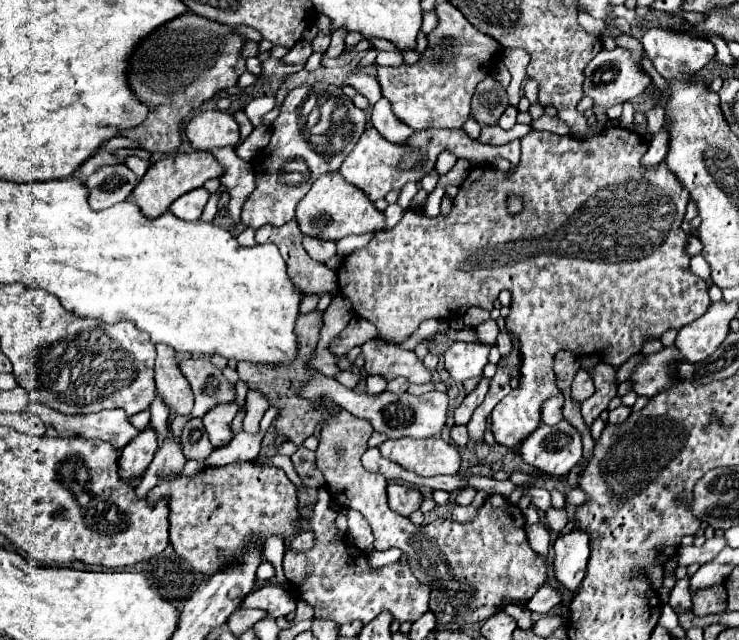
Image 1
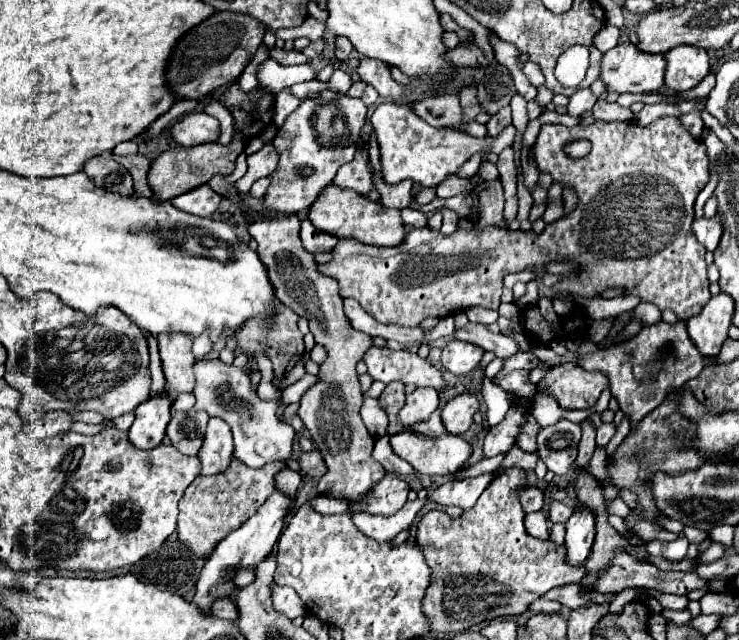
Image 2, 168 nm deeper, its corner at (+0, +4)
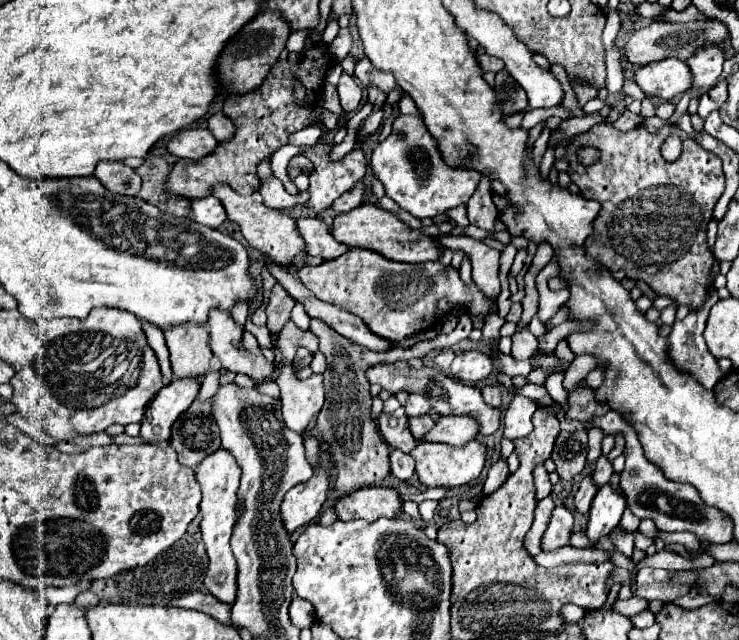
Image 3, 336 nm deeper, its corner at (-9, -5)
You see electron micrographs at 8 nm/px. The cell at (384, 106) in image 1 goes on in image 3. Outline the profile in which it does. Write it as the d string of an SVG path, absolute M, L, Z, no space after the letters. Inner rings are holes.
M398 116L392 124L392 134L372 152L370 166L376 178L384 184L386 196L400 204L416 218L434 218L448 208L464 204L474 194L482 174L470 166L450 166L438 152L434 136L424 128L422 116Z

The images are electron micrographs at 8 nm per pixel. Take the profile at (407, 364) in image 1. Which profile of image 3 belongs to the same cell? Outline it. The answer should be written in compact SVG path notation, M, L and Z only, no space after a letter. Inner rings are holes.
M376 364L370 366L366 370L366 378L370 380L370 384L380 384L384 390L388 390L390 394L398 394L398 392L418 392L422 396L426 396L426 400L432 404L434 412L440 416L460 416L460 414L470 414L480 422L480 432L482 434L494 434L500 428L500 408L492 408L488 404L484 404L480 388L476 386L468 386L468 384L460 384L458 380L450 378L448 374L444 374L438 368L428 368L424 366L422 370L416 370L408 364L404 366L396 366L396 364Z

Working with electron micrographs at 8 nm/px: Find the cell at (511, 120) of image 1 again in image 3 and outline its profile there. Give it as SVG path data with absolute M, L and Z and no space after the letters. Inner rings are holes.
M488 176L482 178L478 184L476 192L468 200L468 220L470 224L476 224L488 232L494 232L494 222L496 222L496 206L492 202L492 192L490 192L490 180Z

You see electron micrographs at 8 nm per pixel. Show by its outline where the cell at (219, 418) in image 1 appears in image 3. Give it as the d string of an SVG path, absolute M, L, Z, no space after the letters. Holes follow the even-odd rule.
M218 448L216 452L206 456L196 466L196 478L202 486L200 532L202 532L202 540L206 544L206 552L208 552L208 558L210 558L210 566L208 566L206 578L204 578L204 586L220 602L232 604L234 596L238 592L238 582L236 582L238 564L236 564L232 548L230 548L230 536L232 536L232 528L234 528L234 522L236 522L236 512L234 512L234 506L236 506L236 500L238 500L236 492L238 492L238 480L240 480L238 464L234 464L234 456L230 456L230 452L226 452L224 448Z

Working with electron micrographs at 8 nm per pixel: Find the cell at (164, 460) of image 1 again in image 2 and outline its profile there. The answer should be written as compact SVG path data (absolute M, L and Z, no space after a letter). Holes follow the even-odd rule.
M179 393L179 395L175 397L175 401L173 401L173 411L175 411L175 409L185 411L185 409L191 409L193 405L195 405L195 395L193 395L193 393Z

